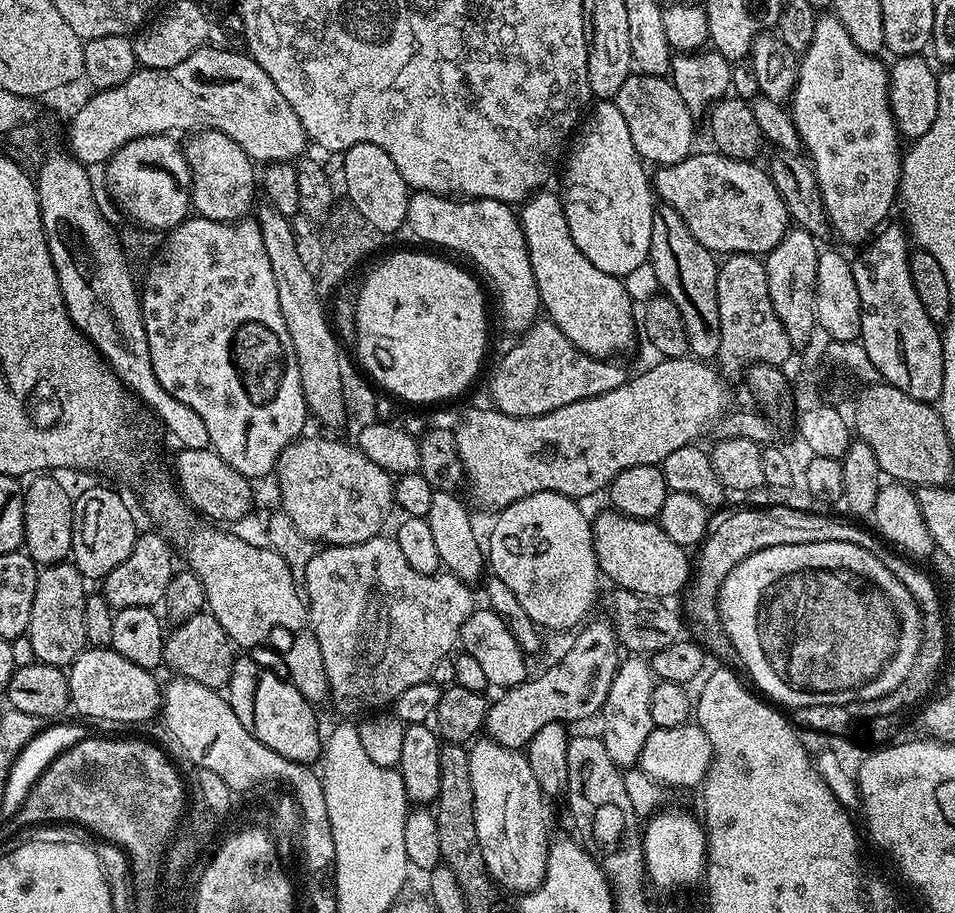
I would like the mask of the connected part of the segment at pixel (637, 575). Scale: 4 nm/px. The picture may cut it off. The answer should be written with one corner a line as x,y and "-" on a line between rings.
607,510
597,520
591,521
592,537
594,538
594,550
596,561
600,563
601,573
613,580
613,585
625,588
631,592
637,592
643,596
657,598
669,598
677,592
683,593
690,583
690,556
678,542
670,542
666,534
660,528
659,523
651,520
639,520
624,516
618,511

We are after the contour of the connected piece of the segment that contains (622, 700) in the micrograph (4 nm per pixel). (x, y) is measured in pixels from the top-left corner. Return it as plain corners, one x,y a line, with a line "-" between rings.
640,654
621,659
614,682
610,682
610,694
606,694
604,707
598,713
598,720
604,723
604,729
599,729
598,735
603,740
610,758
614,758
614,762
620,765
621,769
628,770
639,765
643,744
654,727
650,714
650,698
657,683
658,677
653,672
651,663

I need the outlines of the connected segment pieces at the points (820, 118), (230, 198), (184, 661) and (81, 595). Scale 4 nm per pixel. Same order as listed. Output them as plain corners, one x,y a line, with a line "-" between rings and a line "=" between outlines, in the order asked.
821,15
814,26
814,38
810,42
810,46
799,57
798,82
790,101
790,115
800,135
803,151
805,153
808,151
808,154
806,153
807,159
810,161
812,168
815,169
818,186
821,187
822,201
825,203
826,214
831,224
831,231
836,236
837,234
840,235
846,243
856,244
855,246
863,245
885,223
883,220
887,218
892,204
894,208
894,205
897,203
900,191
900,161
902,159
900,142
902,143
902,135
897,128
895,114
891,110
889,69
886,67
886,64
884,66
880,59
879,55
858,50
858,46
854,46
854,38
850,38
850,34
846,34
846,26
842,26
842,22
836,15
=
197,130
183,141
184,157
192,167
192,208
195,215
218,222
243,220
253,211
252,195
258,192
258,172
254,161
230,138
221,132
=
202,610
179,621
175,627
176,629
173,632
171,629
164,638
164,664
172,667
177,677
202,682
202,686
217,690
227,689
234,663
234,645
226,630
222,630
218,618
214,618
211,612
=
71,562
49,564
39,569
36,577
36,589
34,590
34,606
30,606
30,622
28,623
28,630
26,633
26,635
30,638
30,643
34,646
34,654
36,655
39,663
49,664
55,668
67,669
68,665
73,664
78,658
78,654
84,651
86,645
88,644
88,639
86,638
86,622
84,621
84,602
86,599
86,591
84,592
84,587
86,587
84,577
81,576
80,572
76,568
76,565

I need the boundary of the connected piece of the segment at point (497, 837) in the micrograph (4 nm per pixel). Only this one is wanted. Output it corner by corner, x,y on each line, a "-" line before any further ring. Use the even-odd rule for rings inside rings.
491,738
483,739
468,748
478,846
482,846
489,876
501,889
509,888
515,894
532,892
546,874
549,801
540,788
531,759
523,751
502,746

